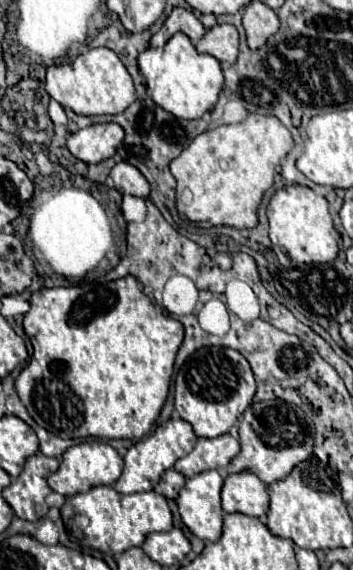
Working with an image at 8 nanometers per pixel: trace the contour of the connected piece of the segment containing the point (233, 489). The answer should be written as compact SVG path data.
M251 471L227 475L221 491L225 513L245 513L251 517L265 517L269 511L269 495L265 483Z

